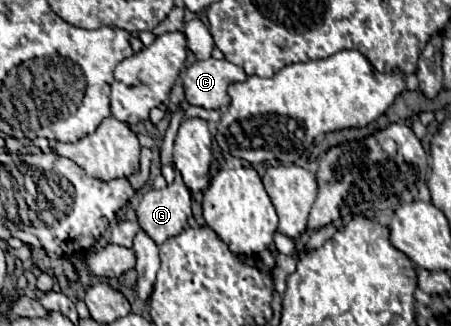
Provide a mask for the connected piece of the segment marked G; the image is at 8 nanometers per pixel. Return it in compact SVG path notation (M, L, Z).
M179 174L167 188L149 190L137 208L139 226L157 244L163 244L171 236L177 236L185 228L189 216L191 194Z

